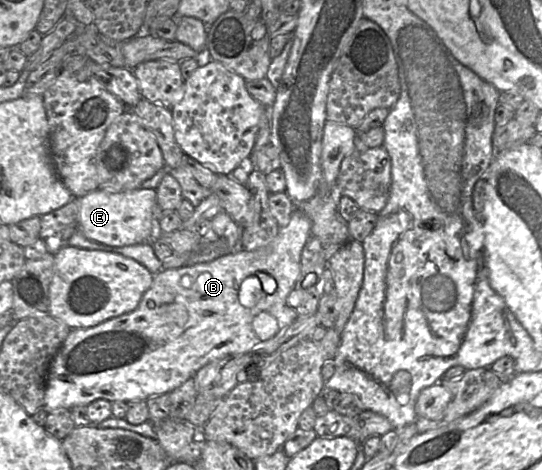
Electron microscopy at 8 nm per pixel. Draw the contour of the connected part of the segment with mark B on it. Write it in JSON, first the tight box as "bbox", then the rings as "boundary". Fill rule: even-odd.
{"bbox":[44,210,311,413],"boundary":[[[300,210],[292,212],[290,221],[285,227],[279,228],[276,238],[266,247],[254,251],[236,249],[232,253],[223,255],[210,262],[193,265],[184,265],[174,269],[161,269],[154,274],[151,287],[143,294],[136,309],[118,317],[111,318],[94,327],[71,329],[61,348],[50,363],[45,386],[44,409],[50,413],[57,409],[71,409],[74,406],[87,406],[98,399],[105,399],[110,402],[115,401],[139,401],[158,396],[164,393],[171,393],[181,386],[185,381],[194,377],[196,372],[210,362],[222,362],[244,354],[261,342],[274,338],[282,330],[291,325],[297,318],[296,308],[288,305],[287,298],[295,289],[296,282],[301,273],[301,254],[308,240],[311,238],[311,220]],[[165,303],[182,303],[188,312],[188,320],[182,326],[165,323],[160,315],[160,306]]]}

